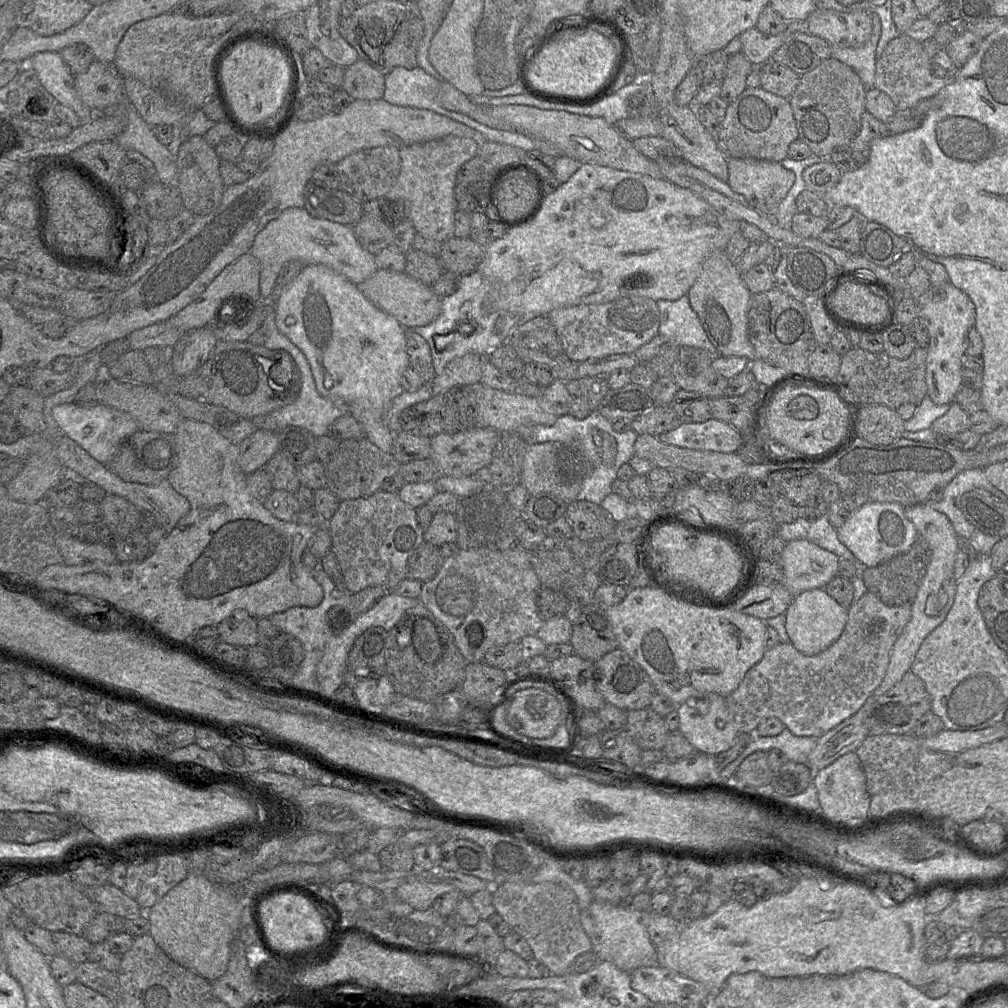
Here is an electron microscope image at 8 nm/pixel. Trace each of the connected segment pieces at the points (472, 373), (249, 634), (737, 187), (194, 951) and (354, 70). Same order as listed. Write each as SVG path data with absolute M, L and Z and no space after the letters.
M468 353L450 361L442 373L431 381L432 395L443 394L456 387L480 383L485 359L486 357L479 354Z
M236 610L230 617L220 622L217 628L219 641L245 648L259 643L257 619L245 610Z
M730 157L727 164L728 184L731 189L744 196L751 205L766 213L775 221L776 209L794 184L795 174L791 170L784 168L780 162L754 158Z
M189 873L145 914L150 924L150 935L172 960L210 982L226 972L231 955L231 943L241 928L241 900L230 888L215 884L202 874Z
M357 60L345 68L341 88L354 100L378 100L383 98L385 76L368 62Z

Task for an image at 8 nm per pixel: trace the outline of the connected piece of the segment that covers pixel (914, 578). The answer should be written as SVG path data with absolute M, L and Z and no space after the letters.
M917 536L907 552L892 556L890 559L874 567L862 570L862 579L868 590L882 603L888 606L911 604L926 574L931 559L931 550L926 540Z

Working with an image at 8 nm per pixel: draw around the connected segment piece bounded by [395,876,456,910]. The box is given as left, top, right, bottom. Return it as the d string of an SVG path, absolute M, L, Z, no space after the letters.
M410 876L396 889L396 895L416 910L427 910L441 895L456 888L449 882L429 882L423 878Z

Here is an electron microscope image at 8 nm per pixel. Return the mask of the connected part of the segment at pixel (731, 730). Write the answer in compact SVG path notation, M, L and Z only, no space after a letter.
M710 694L703 698L689 699L676 708L679 716L679 731L693 745L697 752L716 756L727 751L740 734L730 713L726 697L720 694Z

